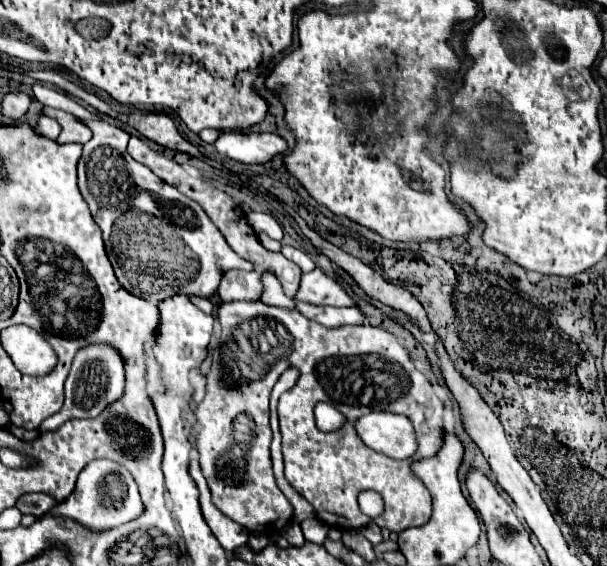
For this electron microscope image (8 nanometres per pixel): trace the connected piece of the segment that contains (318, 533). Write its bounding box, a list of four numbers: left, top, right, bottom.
[300,518,330,544]

